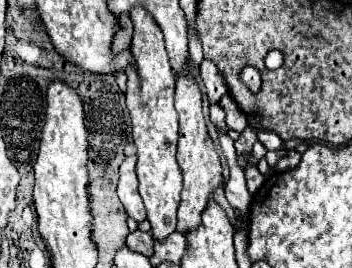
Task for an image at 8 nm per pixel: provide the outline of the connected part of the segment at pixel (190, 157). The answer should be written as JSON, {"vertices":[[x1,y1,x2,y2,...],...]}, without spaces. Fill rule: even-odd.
{"vertices":[[189,70,177,78,177,90,175,90,175,110,179,112,179,148,177,148,177,162,181,166,183,172,183,192,181,192,181,202,179,202,179,212,177,212,177,230,181,234,187,234,191,230,195,230,201,224,201,214,207,208,207,202,211,198,211,194,219,188,225,186,225,178,223,178,223,168,217,156,217,150,213,146,213,140,207,134,205,128,205,120,203,120,203,112,201,112,201,90,195,84,193,76,189,74]]}

